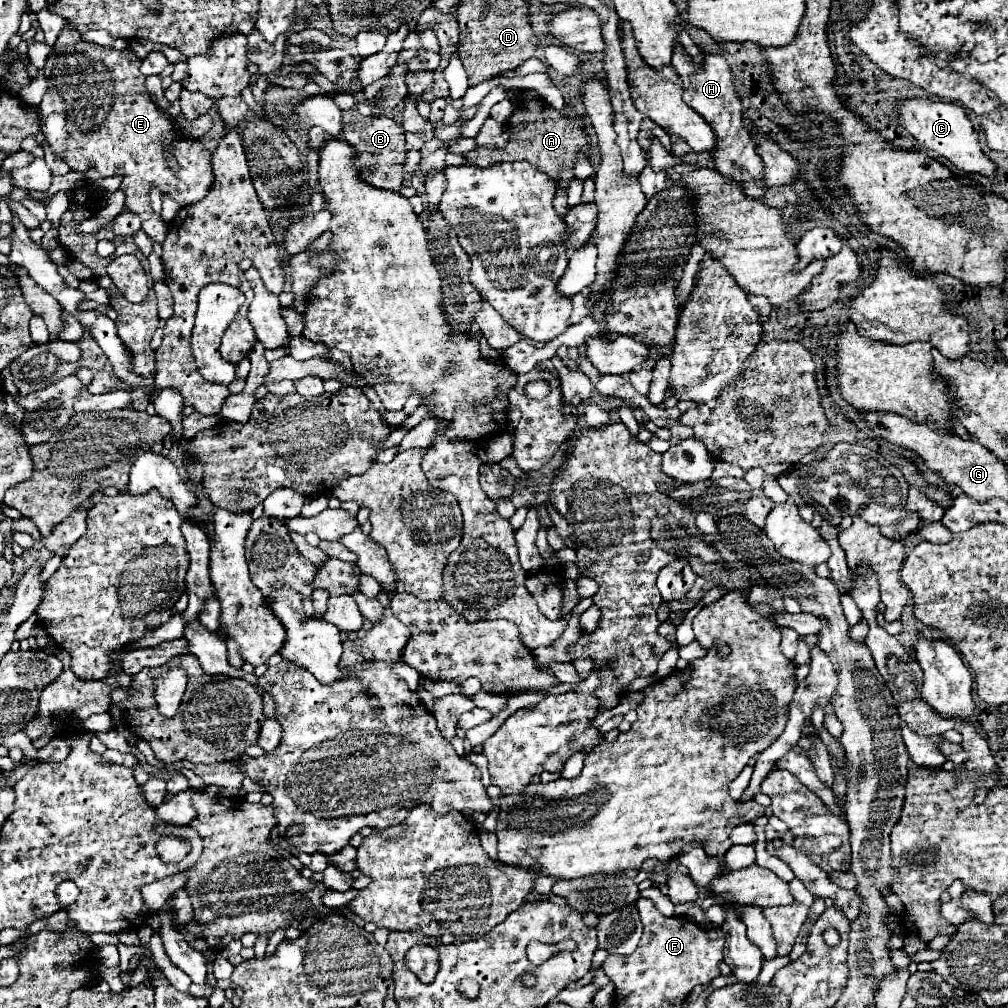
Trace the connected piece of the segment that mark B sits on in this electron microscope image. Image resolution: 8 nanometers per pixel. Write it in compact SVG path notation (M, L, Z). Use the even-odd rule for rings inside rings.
M351 109L351 111L343 111L343 133L339 133L339 137L341 137L341 141L347 141L355 149L355 155L359 157L359 165L363 165L361 169L357 169L359 177L373 187L389 189L385 183L381 185L379 181L375 181L375 183L371 183L371 181L379 179L379 169L375 165L403 165L405 163L407 151L405 151L403 129L393 119L365 117L357 109Z

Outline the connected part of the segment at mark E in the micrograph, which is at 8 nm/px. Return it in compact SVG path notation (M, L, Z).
M67 23L67 29L63 29L63 33L57 37L53 51L49 53L45 69L43 69L49 87L39 105L39 109L43 111L41 131L43 131L49 147L53 149L53 153L57 157L65 157L65 161L69 163L69 167L73 171L83 173L89 169L91 163L103 175L115 175L119 169L125 169L125 177L123 177L123 185L121 185L121 191L125 191L125 195L127 195L125 209L137 213L143 219L141 229L153 241L163 241L165 239L165 223L151 209L151 203L149 203L151 185L157 185L163 193L169 193L181 205L193 205L193 203L201 201L209 193L211 181L213 181L211 151L207 151L199 141L177 139L173 143L173 155L177 157L181 171L173 173L167 167L161 139L171 135L173 123L169 119L165 119L161 115L159 107L151 101L151 95L145 89L145 75L139 71L139 65L141 65L141 59L131 49L117 51L111 47L87 43L81 39L75 25Z

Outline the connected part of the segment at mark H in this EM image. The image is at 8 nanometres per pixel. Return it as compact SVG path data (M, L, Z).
M675 49L673 67L683 81L683 101L691 105L691 109L695 109L703 119L707 119L713 133L717 135L717 143L713 149L715 171L719 171L721 177L727 177L739 183L743 193L747 193L749 197L753 199L763 197L767 187L763 179L759 179L759 155L755 153L755 145L751 143L751 135L745 127L745 119L741 113L741 101L735 95L731 67L727 65L727 59L723 55L705 53L703 63L695 65L691 63L691 57L683 49Z

